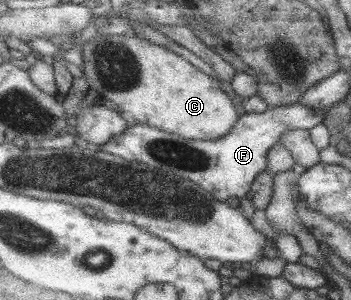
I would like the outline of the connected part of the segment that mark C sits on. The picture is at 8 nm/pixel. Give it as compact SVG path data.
M135 33L97 34L83 44L82 58L83 73L91 90L98 92L110 105L121 108L133 123L150 124L167 132L179 133L188 139L217 140L229 134L241 118L231 98L223 92L219 78L205 74L181 54L147 38L139 38Z

